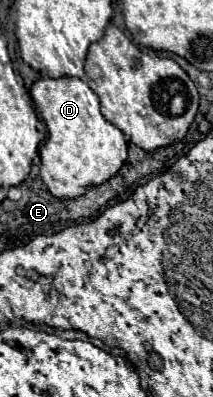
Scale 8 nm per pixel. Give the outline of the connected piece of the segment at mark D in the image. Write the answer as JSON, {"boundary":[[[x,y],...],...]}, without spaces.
{"boundary":[[[40,78],[30,88],[32,102],[48,126],[48,140],[40,150],[40,178],[52,196],[66,200],[82,196],[90,186],[104,184],[124,164],[128,142],[124,134],[100,114],[94,90],[80,78]]]}

